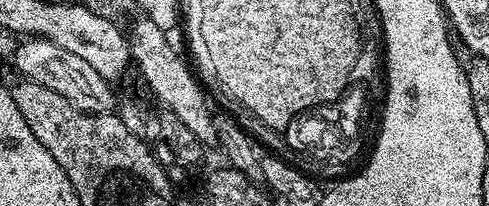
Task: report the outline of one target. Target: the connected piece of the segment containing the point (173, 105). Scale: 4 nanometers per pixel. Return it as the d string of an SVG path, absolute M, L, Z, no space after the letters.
M140 17L140 20L130 31L130 46L134 67L140 70L140 75L144 78L144 83L156 94L156 99L161 104L163 110L174 113L178 121L186 124L186 129L194 133L194 137L202 145L217 142L217 116L212 116L212 111L208 108L208 99L204 96L204 91L200 88L198 80L192 76L192 71L188 68L189 60L176 52L176 47L171 43L169 32L158 29L154 21L147 17Z

